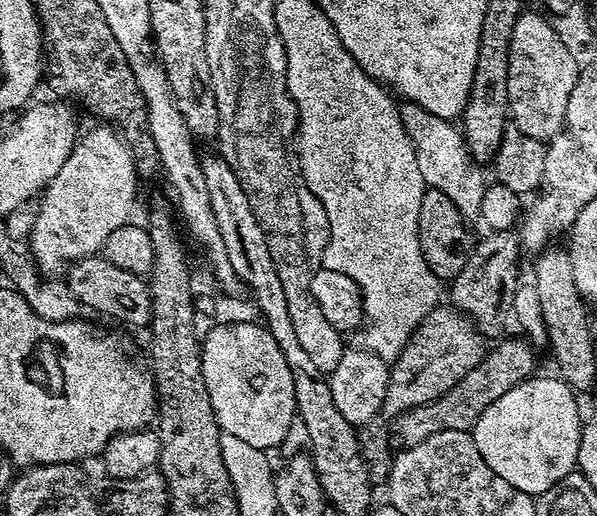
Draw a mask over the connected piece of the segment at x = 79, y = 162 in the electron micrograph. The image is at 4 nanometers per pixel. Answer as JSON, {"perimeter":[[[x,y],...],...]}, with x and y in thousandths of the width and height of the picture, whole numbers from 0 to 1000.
{"perimeter":[[[168,233],[159,242],[134,252],[127,281],[104,328],[67,376],[69,415],[62,421],[62,467],[82,490],[97,490],[107,502],[136,502],[156,481],[159,484],[189,448],[211,436],[224,419],[229,382],[229,324],[223,316],[208,260],[179,234]]]}

